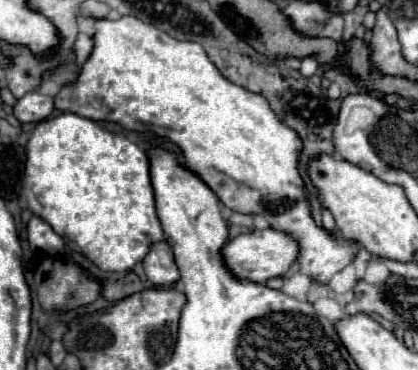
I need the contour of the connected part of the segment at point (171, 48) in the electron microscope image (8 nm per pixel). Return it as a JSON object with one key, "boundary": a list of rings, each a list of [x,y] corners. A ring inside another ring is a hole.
{"boundary":[[[121,16],[119,20],[97,18],[93,22],[93,50],[81,64],[77,80],[63,86],[55,96],[57,110],[75,112],[93,120],[111,120],[127,130],[153,132],[161,138],[169,138],[181,150],[181,166],[197,174],[217,194],[221,204],[233,212],[259,214],[271,224],[271,228],[295,236],[301,246],[301,274],[309,276],[313,282],[329,284],[333,274],[351,264],[351,250],[345,244],[329,238],[327,230],[315,226],[309,214],[309,204],[305,202],[303,182],[297,174],[301,138],[297,132],[277,120],[263,96],[251,94],[223,78],[197,42],[175,40],[169,34],[163,34],[159,28],[139,22],[135,16]]]}

